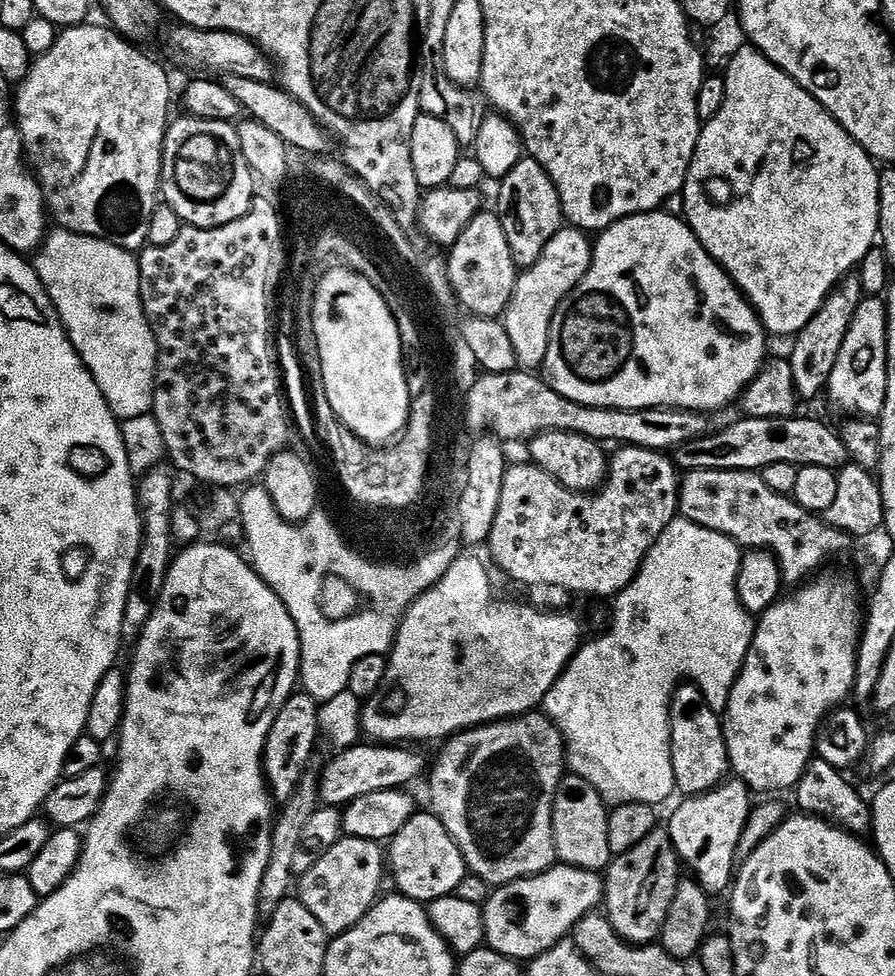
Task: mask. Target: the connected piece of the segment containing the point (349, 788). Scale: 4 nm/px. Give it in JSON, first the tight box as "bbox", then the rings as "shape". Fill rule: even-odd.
{"bbox":[320,742,424,806],"shape":[[[359,742],[351,748],[337,751],[320,776],[320,801],[324,806],[347,806],[352,800],[375,791],[403,789],[424,768],[424,760],[407,752],[404,746],[377,746]]]}

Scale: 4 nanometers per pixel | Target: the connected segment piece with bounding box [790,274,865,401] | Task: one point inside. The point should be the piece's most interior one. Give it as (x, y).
(815, 349)

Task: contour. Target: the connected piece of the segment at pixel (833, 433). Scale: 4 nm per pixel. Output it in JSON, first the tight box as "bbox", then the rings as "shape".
{"bbox":[671,416,849,472],"shape":[[[802,416],[770,419],[768,417],[743,417],[740,421],[730,425],[719,432],[715,431],[699,439],[690,439],[686,443],[677,444],[671,451],[673,463],[683,471],[696,471],[698,469],[738,469],[740,471],[762,472],[766,466],[777,462],[790,462],[796,467],[806,465],[826,466],[837,471],[849,463],[847,447],[839,436],[837,429],[833,430],[826,424],[812,418]]]}

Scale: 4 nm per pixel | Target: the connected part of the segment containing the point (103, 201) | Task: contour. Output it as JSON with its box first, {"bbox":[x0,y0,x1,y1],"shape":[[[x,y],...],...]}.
{"bbox":[14,22,172,254],"shape":[[[93,22],[77,24],[74,28],[65,28],[57,35],[54,46],[46,54],[35,57],[26,78],[19,81],[14,92],[14,119],[20,129],[20,139],[24,145],[24,155],[31,171],[40,182],[44,191],[44,202],[51,219],[56,220],[61,229],[66,232],[76,232],[79,236],[96,236],[100,240],[110,242],[119,248],[136,254],[148,244],[150,234],[150,218],[158,207],[162,196],[160,172],[164,168],[164,135],[168,133],[170,115],[168,116],[168,102],[172,98],[172,84],[164,73],[160,64],[155,64],[150,57],[131,40],[123,38],[111,27],[99,28]]]}

